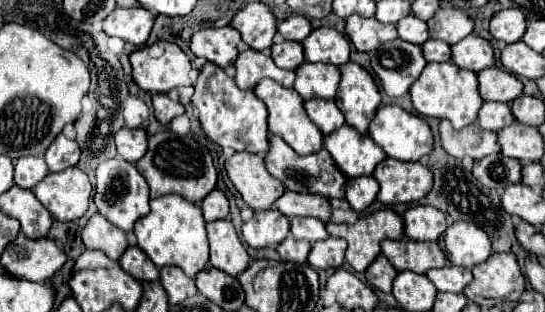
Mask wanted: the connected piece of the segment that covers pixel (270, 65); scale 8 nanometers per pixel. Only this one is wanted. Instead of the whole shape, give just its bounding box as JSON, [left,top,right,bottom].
[235,51,295,89]

